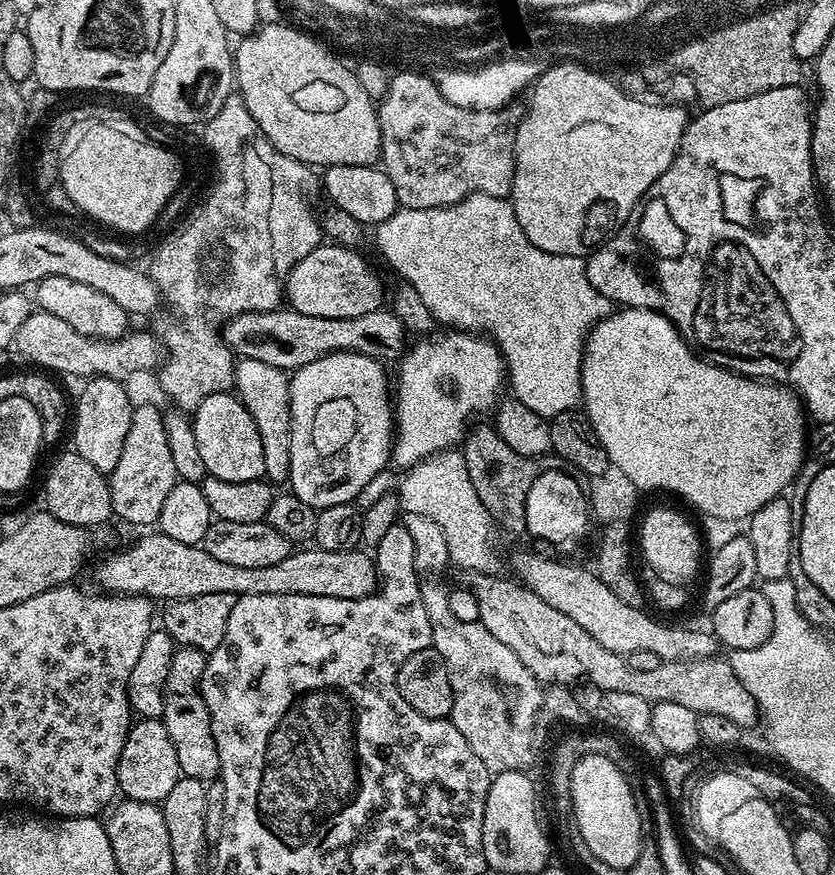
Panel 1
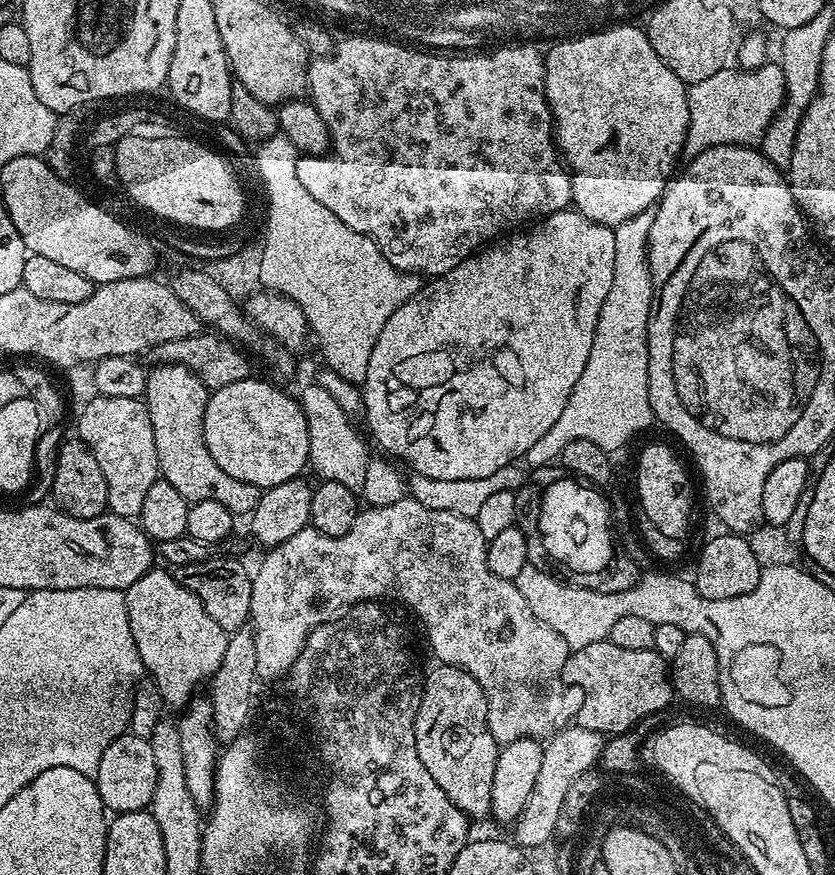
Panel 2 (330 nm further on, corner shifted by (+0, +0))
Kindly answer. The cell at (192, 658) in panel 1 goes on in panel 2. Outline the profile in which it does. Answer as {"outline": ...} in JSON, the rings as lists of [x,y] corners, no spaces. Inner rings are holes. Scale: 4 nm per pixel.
{"outline":[[[153,566],[149,572],[142,574],[142,578],[138,578],[138,582],[134,582],[134,586],[124,592],[124,601],[130,618],[130,634],[134,634],[134,646],[138,646],[145,673],[155,680],[165,705],[169,709],[180,710],[197,695],[199,688],[196,687],[200,683],[203,685],[211,681],[222,662],[222,654],[226,654],[229,633],[224,632],[222,626],[218,626],[218,622],[210,618],[210,614],[206,614],[202,602],[198,602],[198,598],[194,598],[194,594],[190,594],[186,586],[179,584],[171,571],[163,570],[168,571],[163,567]]]}

